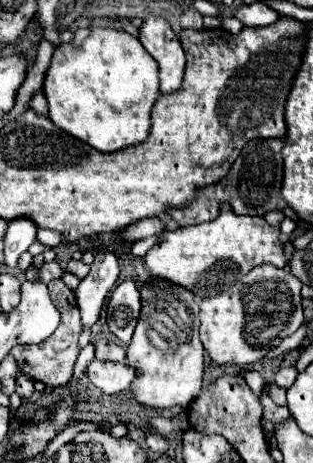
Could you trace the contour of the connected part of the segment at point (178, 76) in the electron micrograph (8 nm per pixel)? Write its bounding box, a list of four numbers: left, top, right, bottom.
[138,16,184,94]

